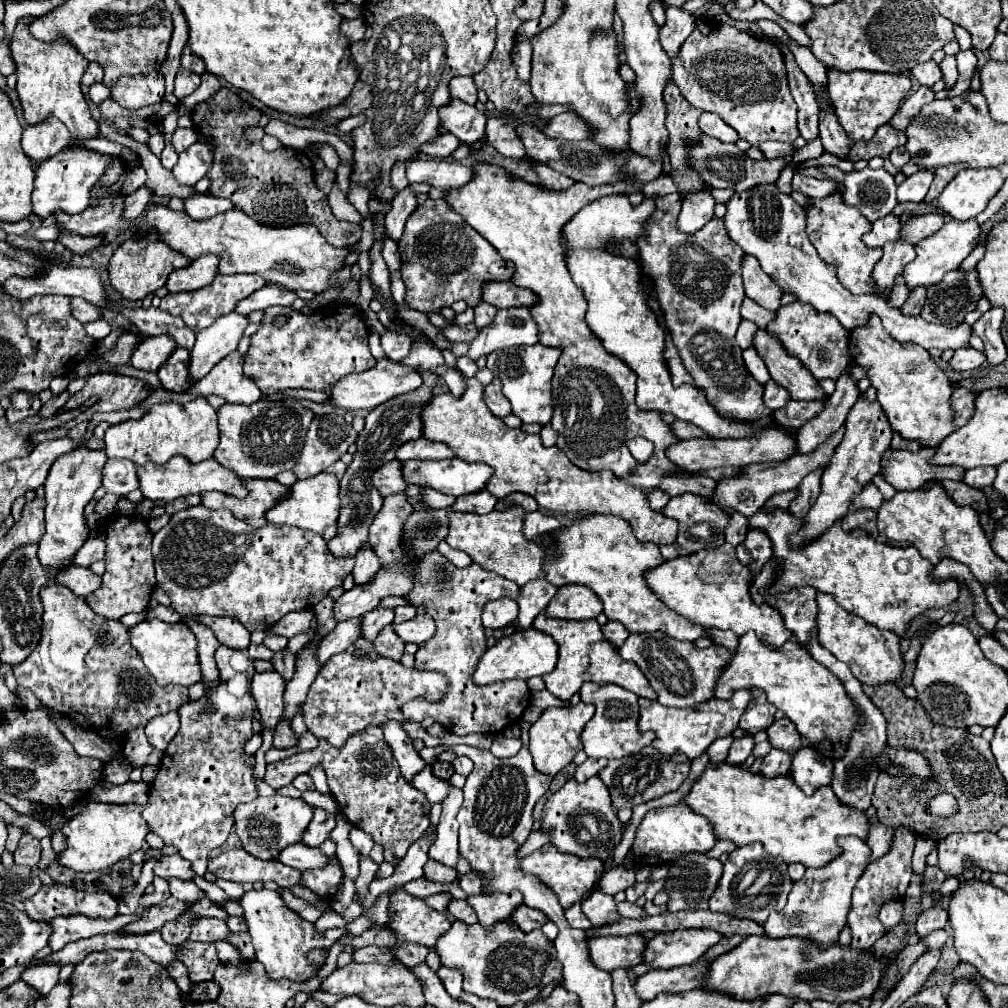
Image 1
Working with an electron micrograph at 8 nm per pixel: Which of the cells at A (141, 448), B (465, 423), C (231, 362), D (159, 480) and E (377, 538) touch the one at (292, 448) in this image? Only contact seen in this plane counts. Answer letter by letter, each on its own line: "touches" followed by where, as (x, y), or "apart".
A: touches (218, 434)
B: apart
C: touches (243, 403)
D: touches (227, 468)
E: apart

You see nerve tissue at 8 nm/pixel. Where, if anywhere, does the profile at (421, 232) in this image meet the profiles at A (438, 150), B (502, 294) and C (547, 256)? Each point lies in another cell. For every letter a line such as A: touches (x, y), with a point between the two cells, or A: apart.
A: apart
B: touches (490, 281)
C: touches (481, 236)

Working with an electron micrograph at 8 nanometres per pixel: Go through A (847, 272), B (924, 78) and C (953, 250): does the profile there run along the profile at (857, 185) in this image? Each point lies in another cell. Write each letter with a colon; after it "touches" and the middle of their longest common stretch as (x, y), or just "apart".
A: touches (856, 208)
B: apart
C: apart

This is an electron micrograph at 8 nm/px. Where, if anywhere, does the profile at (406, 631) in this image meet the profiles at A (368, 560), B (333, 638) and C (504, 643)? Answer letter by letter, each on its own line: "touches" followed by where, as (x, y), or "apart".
A: apart
B: apart
C: apart

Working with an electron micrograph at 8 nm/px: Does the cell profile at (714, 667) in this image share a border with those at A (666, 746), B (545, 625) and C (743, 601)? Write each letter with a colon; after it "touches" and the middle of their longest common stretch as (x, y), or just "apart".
A: touches (681, 707)
B: touches (641, 671)
C: apart

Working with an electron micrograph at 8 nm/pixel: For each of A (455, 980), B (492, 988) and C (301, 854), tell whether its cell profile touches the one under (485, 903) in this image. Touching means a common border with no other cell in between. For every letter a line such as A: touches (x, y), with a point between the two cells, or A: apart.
A: apart
B: touches (493, 923)
C: apart

